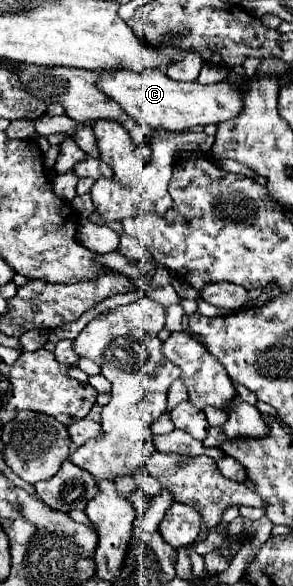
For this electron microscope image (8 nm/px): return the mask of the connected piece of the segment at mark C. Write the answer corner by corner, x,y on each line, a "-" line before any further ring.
147,69
143,73
131,73
131,71
101,71
97,89
105,93
109,99
121,105
121,109
135,119
139,125
157,129
165,127
171,131
191,129
195,125
209,125
209,123
223,123
233,119
243,105
241,103
241,91
231,89
231,85
215,83
215,85
201,85
201,83
181,83
169,79
163,71

